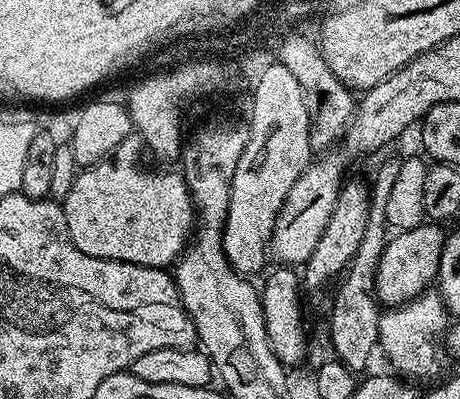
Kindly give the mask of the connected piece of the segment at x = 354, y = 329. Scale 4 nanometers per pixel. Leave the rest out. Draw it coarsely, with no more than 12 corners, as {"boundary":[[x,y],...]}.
{"boundary":[[402,157],[371,180],[367,231],[327,313],[336,359],[365,370],[383,312],[373,273]]}

